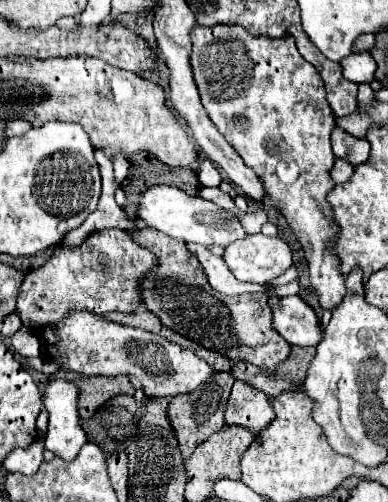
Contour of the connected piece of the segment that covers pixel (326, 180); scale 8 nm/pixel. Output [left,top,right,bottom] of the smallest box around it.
[192,26,344,308]

